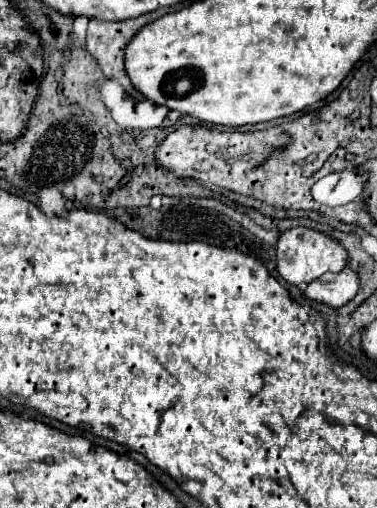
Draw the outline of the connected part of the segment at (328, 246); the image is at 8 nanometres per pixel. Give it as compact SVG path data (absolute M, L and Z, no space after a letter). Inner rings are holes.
M295 227L295 229L281 233L275 251L277 251L277 271L279 271L279 275L289 285L295 285L295 287L301 287L303 283L307 285L307 283L319 279L327 271L337 273L347 263L347 253L337 241L333 241L331 237L327 237L319 231L305 229L305 227Z

